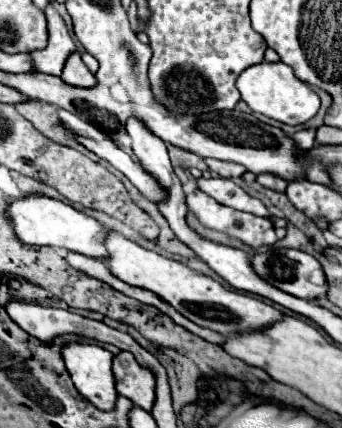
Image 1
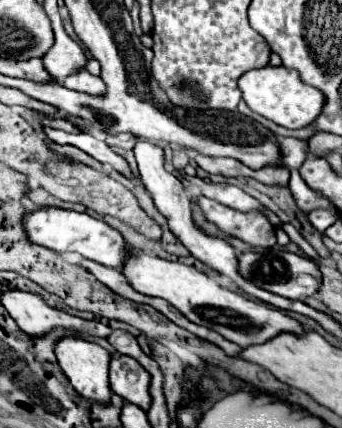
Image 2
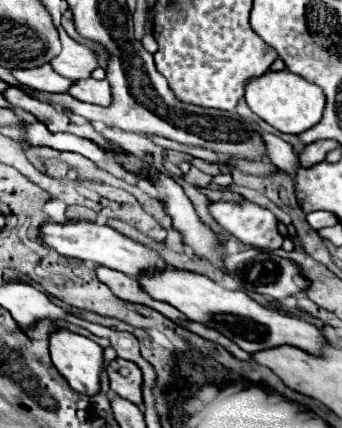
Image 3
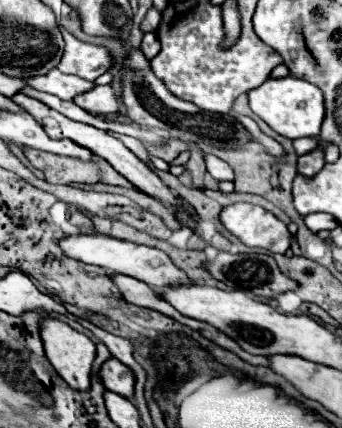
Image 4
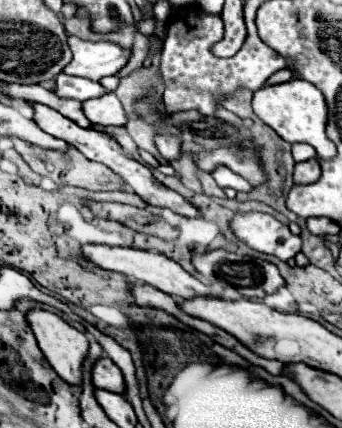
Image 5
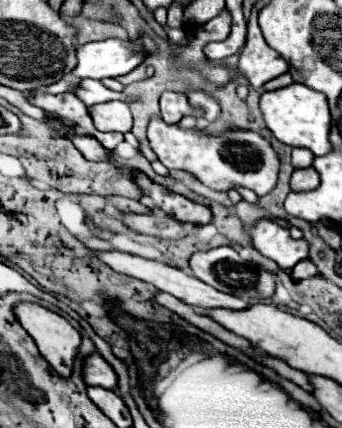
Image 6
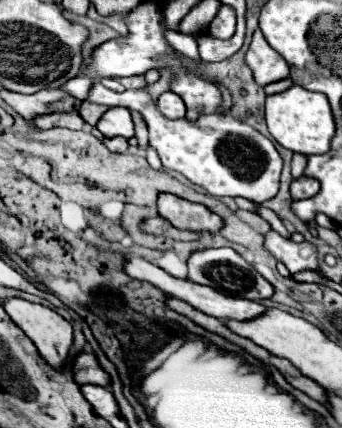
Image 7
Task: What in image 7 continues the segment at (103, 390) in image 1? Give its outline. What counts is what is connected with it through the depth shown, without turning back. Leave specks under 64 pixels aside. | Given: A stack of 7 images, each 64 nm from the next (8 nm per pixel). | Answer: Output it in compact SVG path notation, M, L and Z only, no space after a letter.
M10 298L4 302L4 308L8 312L8 316L24 330L24 334L36 344L38 352L42 354L42 358L52 366L52 368L64 368L68 362L68 354L70 348L74 344L74 330L72 324L68 320L64 320L58 312L54 312L52 308L46 308L42 304L32 304L28 300L22 298Z

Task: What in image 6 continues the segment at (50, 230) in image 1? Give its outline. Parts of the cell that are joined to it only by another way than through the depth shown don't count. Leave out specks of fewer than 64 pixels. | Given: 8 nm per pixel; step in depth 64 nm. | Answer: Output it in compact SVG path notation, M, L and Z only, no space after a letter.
M110 250L110 252L94 252L96 258L100 262L104 262L106 266L110 266L114 272L120 272L120 274L126 274L126 276L132 276L136 280L144 280L144 282L150 282L152 286L156 286L160 292L168 292L172 296L176 296L178 300L190 304L190 306L200 306L200 308L234 308L234 310L240 310L240 308L246 308L248 304L244 300L240 300L238 296L232 296L232 294L224 294L208 284L204 284L202 280L196 280L194 276L188 276L184 270L176 268L176 266L170 266L166 262L160 262L160 260L150 260L150 258L144 258L144 256L136 256L136 254L128 254L128 252L118 252L118 250Z

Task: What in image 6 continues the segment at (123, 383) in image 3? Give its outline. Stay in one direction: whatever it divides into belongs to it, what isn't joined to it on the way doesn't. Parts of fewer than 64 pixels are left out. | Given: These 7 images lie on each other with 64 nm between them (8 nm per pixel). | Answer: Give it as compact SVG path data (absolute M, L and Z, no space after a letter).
M90 354L84 362L84 380L88 386L100 386L106 390L116 390L118 388L118 376L114 368L98 354Z

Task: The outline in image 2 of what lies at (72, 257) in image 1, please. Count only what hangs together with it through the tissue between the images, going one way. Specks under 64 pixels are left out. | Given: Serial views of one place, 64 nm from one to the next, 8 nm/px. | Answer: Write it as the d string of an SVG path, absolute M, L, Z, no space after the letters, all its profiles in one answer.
M86 258L80 260L80 266L84 266L90 274L94 274L102 284L106 284L108 288L112 288L116 294L140 302L142 294L136 292L132 286L128 286L128 284L126 284L126 278L124 278L116 268L102 266L102 264L98 264L98 262L90 262L90 260L86 260Z

